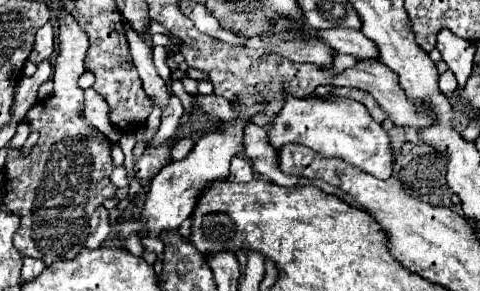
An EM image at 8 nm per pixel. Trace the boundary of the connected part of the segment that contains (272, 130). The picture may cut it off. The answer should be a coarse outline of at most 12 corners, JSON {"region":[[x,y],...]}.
{"region":[[283,94],[273,148],[303,144],[375,178],[389,136],[357,100]]}

